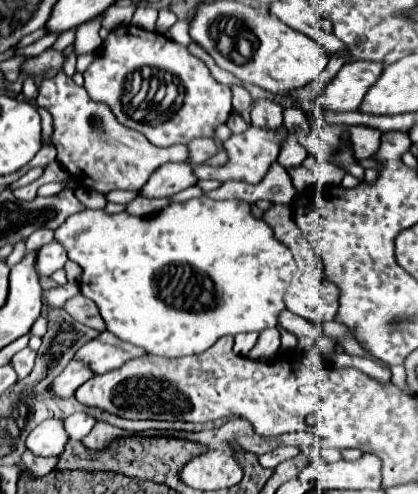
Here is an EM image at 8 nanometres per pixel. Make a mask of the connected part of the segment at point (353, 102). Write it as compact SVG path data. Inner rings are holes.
M355 60L347 62L339 74L325 86L317 104L323 110L333 112L353 112L363 102L367 90L377 82L383 70L381 62Z

